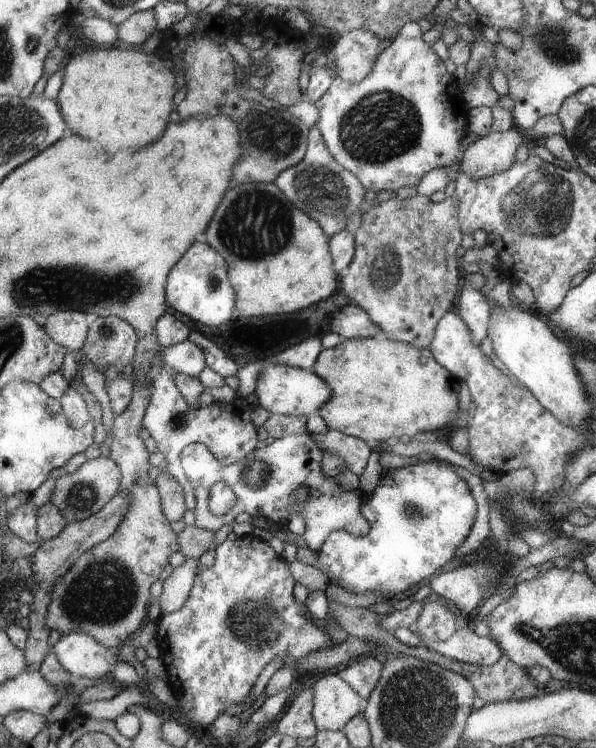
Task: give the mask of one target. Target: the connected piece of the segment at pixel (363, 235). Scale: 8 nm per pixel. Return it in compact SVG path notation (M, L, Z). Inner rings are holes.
M418 194L404 200L397 197L383 202L374 200L372 204L371 210L363 215L362 226L354 234L355 258L340 279L341 288L348 298L344 302L362 308L379 326L382 335L417 349L428 349L438 320L452 308L454 296L460 290L456 250L462 248L462 230L458 199L446 197L436 203L431 197Z

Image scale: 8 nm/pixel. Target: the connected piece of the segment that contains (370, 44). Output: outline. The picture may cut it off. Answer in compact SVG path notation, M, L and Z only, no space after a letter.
M356 29L343 34L329 52L338 76L343 81L362 82L373 72L381 42L372 31Z

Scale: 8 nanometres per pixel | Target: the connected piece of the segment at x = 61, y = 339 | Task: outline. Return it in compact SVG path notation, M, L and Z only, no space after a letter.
M56 311L48 316L43 329L56 344L70 352L80 352L86 344L86 332L90 332L88 314Z

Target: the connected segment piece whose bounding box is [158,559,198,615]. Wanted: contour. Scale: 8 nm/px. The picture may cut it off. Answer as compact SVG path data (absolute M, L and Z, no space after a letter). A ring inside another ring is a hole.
M186 559L184 564L174 568L174 571L163 582L163 591L158 598L162 615L180 610L191 594L192 585L198 574L198 561Z

